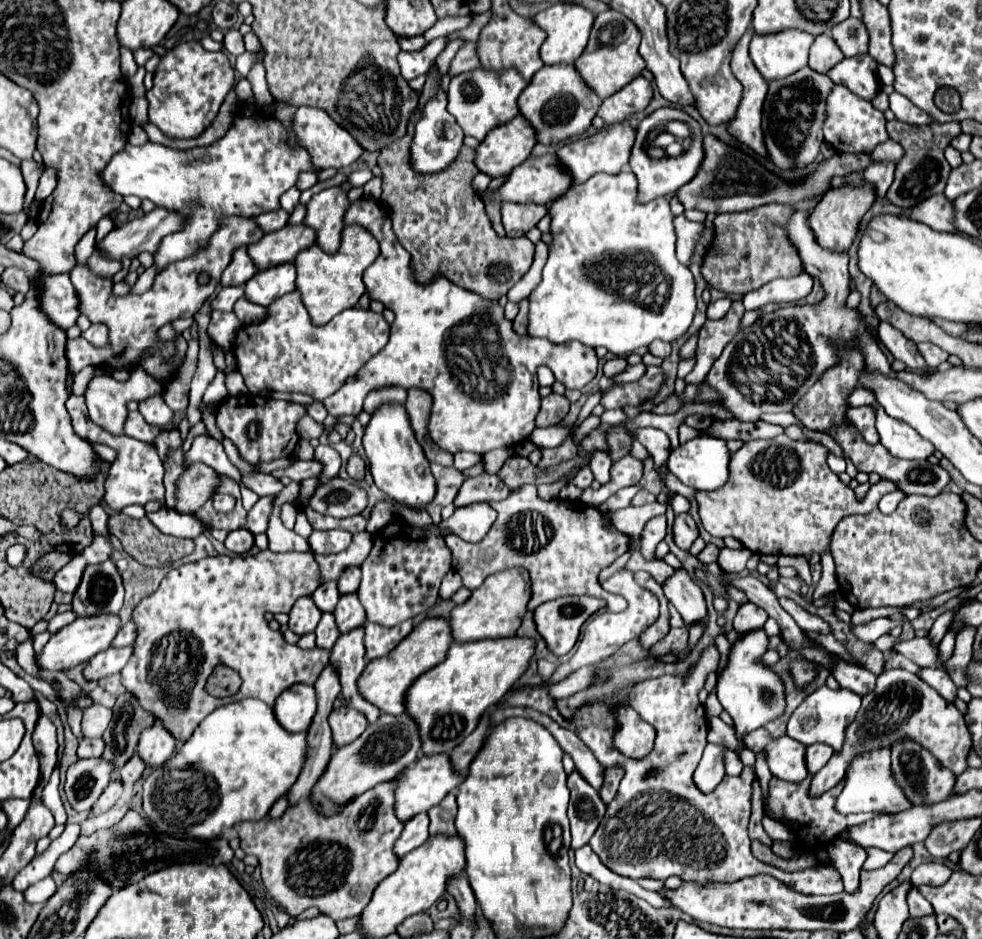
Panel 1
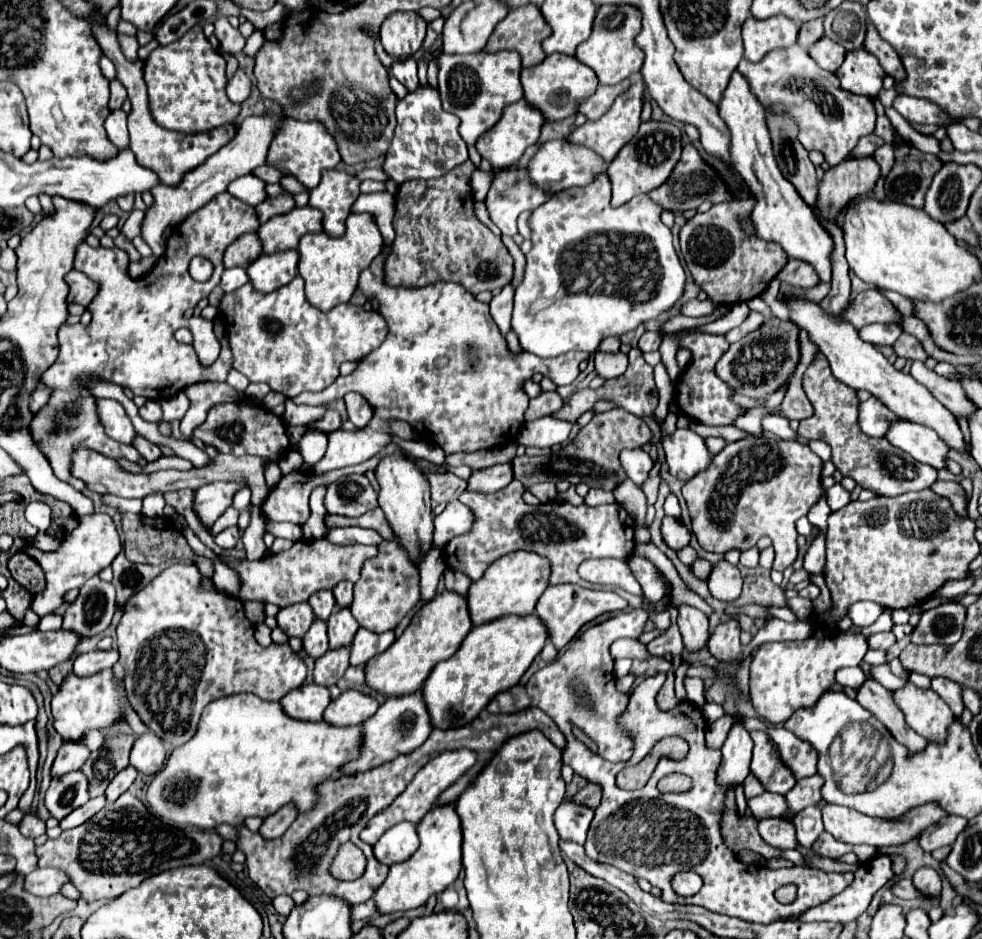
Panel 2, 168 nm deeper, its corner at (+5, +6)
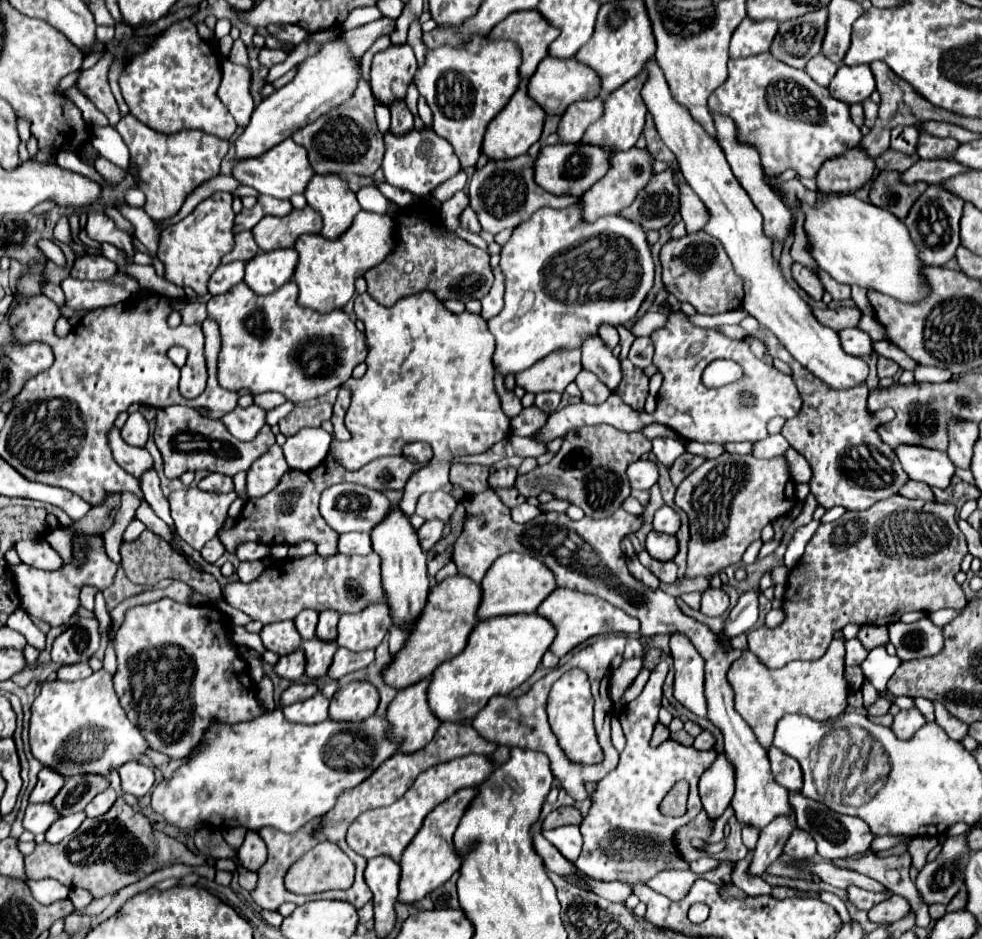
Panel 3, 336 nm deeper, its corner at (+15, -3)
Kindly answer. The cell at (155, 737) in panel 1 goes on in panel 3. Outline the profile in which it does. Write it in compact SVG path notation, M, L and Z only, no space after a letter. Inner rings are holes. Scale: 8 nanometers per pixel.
M126 762L118 768L118 774L122 778L122 790L134 796L144 796L150 792L154 784L154 772L152 768L140 764L140 762Z

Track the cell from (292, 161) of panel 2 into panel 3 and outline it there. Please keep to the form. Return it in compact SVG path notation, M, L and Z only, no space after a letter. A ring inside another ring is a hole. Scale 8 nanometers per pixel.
M292 138L280 142L276 148L268 150L264 156L260 156L256 162L240 162L234 164L232 174L246 186L256 188L260 194L268 194L280 200L288 200L294 194L304 194L306 184L312 180L314 176L314 168L308 160L308 152L304 146L296 144Z

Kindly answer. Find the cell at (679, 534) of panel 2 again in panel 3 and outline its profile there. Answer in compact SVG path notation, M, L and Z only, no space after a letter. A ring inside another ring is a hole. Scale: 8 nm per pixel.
M650 532L646 536L646 550L652 558L656 560L674 560L674 556L678 554L678 542L674 536L668 534L660 534L660 532Z

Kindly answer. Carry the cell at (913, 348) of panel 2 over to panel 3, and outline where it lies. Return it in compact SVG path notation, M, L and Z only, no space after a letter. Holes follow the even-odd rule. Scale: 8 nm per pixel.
M878 356L878 376L880 376L880 378L884 378L884 376L894 376L898 370L900 370L900 366L894 364L894 360L884 358L884 356Z

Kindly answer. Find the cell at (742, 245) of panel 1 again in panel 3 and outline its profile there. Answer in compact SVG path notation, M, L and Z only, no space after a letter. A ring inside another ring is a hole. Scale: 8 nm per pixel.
M698 230L676 240L668 240L660 250L660 262L666 290L674 294L680 302L690 302L698 314L712 316L742 306L744 280L736 276L732 262L720 240L716 240L708 232Z

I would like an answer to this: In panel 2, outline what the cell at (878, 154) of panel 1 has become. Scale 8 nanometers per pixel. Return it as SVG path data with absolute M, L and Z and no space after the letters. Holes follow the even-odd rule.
M874 97L874 99L872 99L872 103L874 103L876 115L878 115L876 131L874 131L874 133L876 133L878 137L886 139L886 143L892 143L892 139L894 139L894 129L892 129L890 121L888 121L888 117L886 117L886 113L884 113L884 107L882 107L882 103L880 103L880 99L878 99L878 97Z

